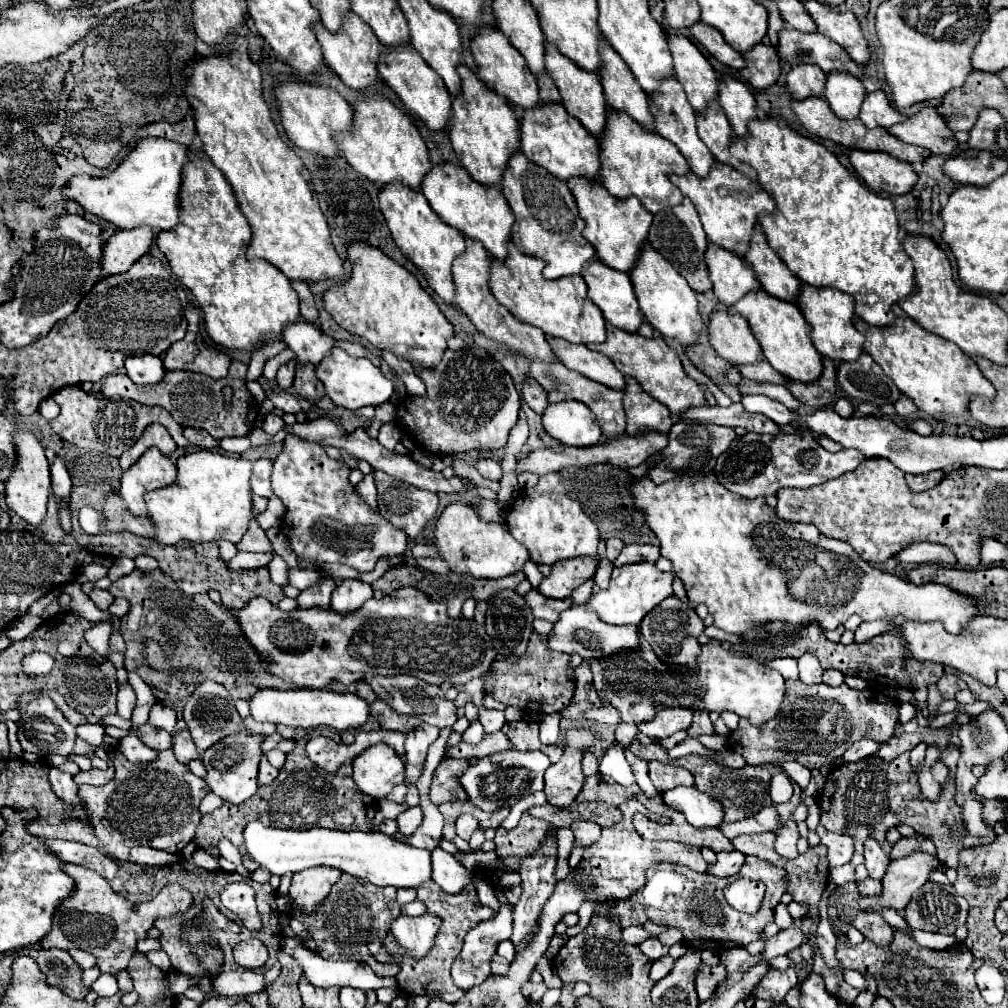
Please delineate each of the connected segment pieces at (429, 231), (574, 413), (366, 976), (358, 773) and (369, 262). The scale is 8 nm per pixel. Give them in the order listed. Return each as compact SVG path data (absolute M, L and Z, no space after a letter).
M390 184L388 188L382 188L380 208L382 208L386 224L392 232L392 238L398 244L398 248L402 250L402 254L424 274L424 278L428 280L428 286L446 304L456 306L454 304L456 286L454 286L454 278L452 278L452 262L466 250L464 236L456 228L444 224L430 210L430 204L426 202L422 192L412 192L410 188L404 188L402 184Z
M578 400L550 404L542 414L542 424L552 438L568 446L594 446L602 438L602 430L590 408Z
M286 936L282 940L282 950L298 960L304 976L312 986L332 988L332 986L352 986L358 990L378 990L378 988L398 986L395 977L380 977L372 972L368 964L362 962L342 962L342 960L326 960L318 952L312 952L304 946L296 944L294 938Z
M374 744L364 750L352 762L352 768L356 786L376 800L382 800L404 780L404 762L386 744Z
M352 244L352 248L348 248L348 258L352 262L352 278L324 294L324 306L330 316L344 330L362 336L378 350L394 352L414 368L434 368L448 350L446 340L454 336L454 328L432 296L422 290L416 276L384 256L378 248Z

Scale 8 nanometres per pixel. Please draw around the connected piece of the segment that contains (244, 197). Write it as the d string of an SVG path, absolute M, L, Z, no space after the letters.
M238 36L236 50L228 56L206 56L198 58L188 66L188 88L186 96L192 108L196 110L196 130L202 140L202 150L210 156L212 164L222 170L226 180L232 184L236 200L252 226L252 240L246 250L246 258L262 258L274 264L288 280L300 282L320 282L334 280L344 276L344 266L340 256L334 250L328 222L320 210L318 198L310 186L310 174L304 162L288 148L276 132L276 124L270 118L270 108L262 94L262 78L260 68L250 60L246 52L246 38Z

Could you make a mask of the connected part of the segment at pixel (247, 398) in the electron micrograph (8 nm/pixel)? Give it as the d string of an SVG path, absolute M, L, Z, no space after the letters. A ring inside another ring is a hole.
M232 362L228 376L220 378L220 380L208 378L206 374L188 372L188 370L168 370L164 374L162 382L154 384L152 388L140 388L138 384L132 384L132 380L128 380L126 374L116 372L102 380L100 394L104 398L122 396L122 398L132 398L146 406L160 406L160 408L168 410L180 426L200 428L200 430L206 430L212 438L222 440L226 436L250 434L250 430L254 428L254 422L258 418L258 402L252 398L252 394L246 388L244 372L246 372L246 364L242 364L242 362ZM228 386L232 388L230 402L226 402L226 398L222 394L222 390Z

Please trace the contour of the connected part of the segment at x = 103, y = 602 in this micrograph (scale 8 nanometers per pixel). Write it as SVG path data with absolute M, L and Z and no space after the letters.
M94 588L88 596L90 596L90 600L92 600L100 610L108 610L108 606L110 606L112 600L114 600L114 596L112 596L110 592L100 590L100 588Z

